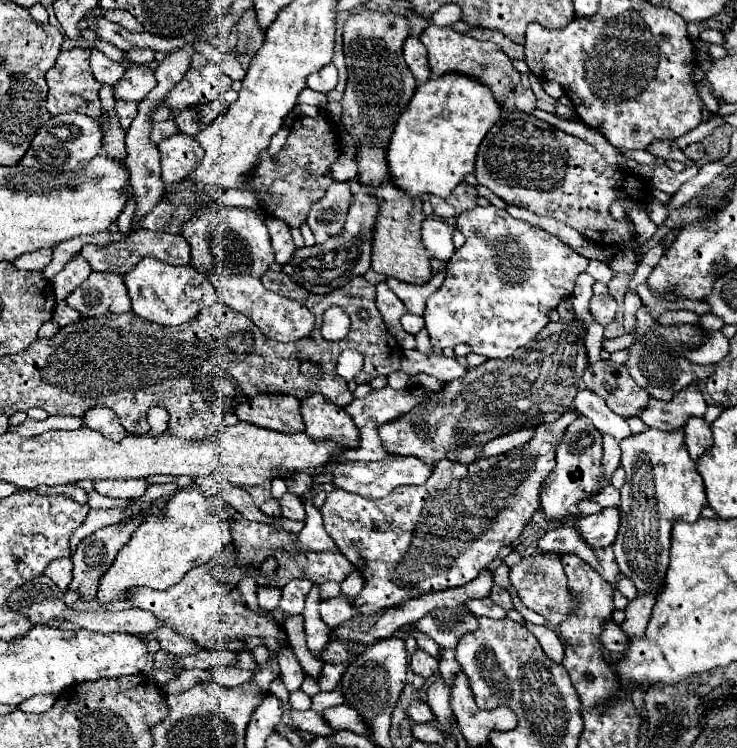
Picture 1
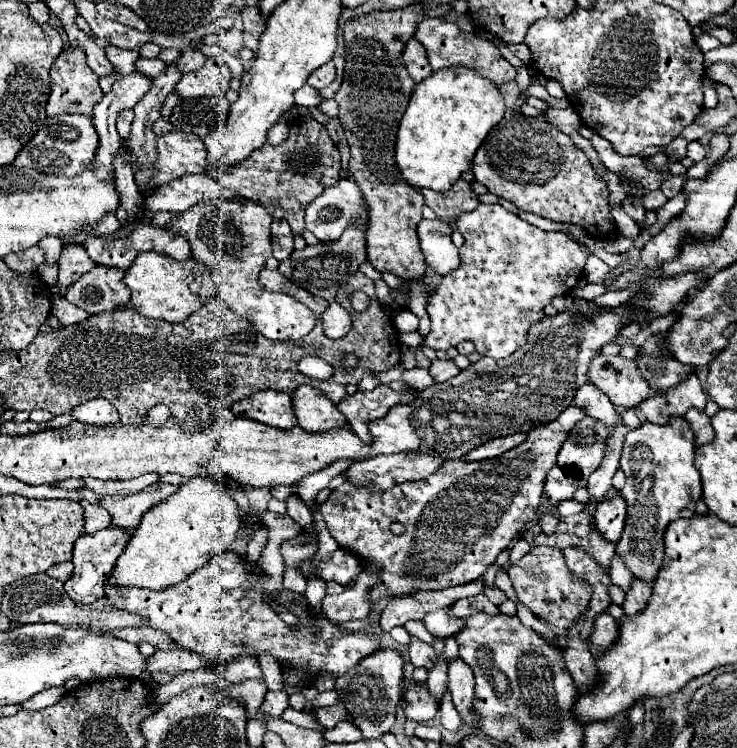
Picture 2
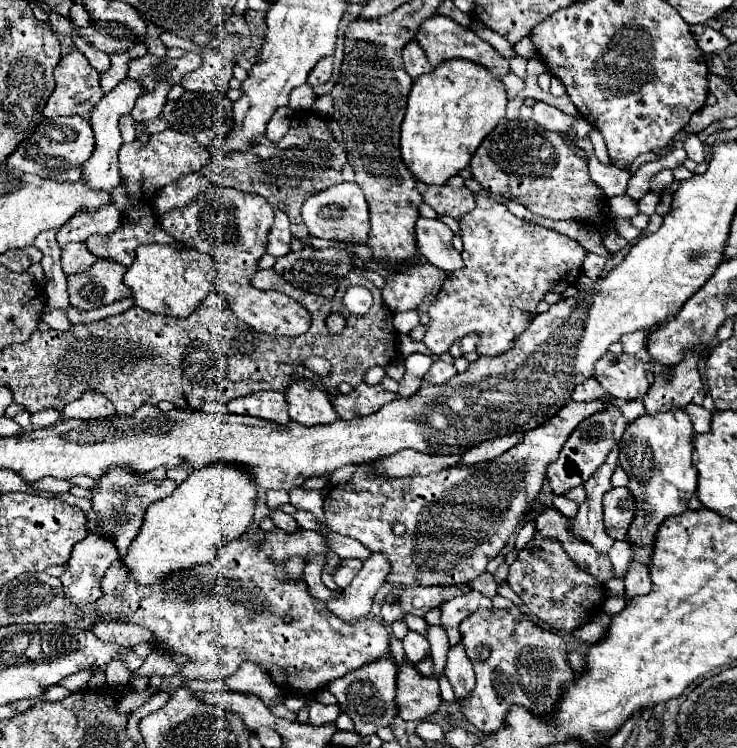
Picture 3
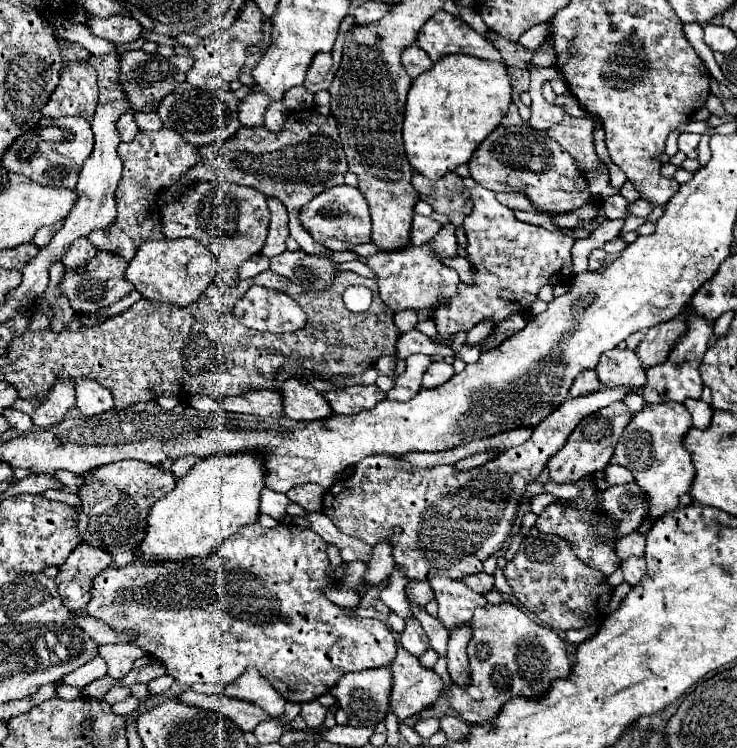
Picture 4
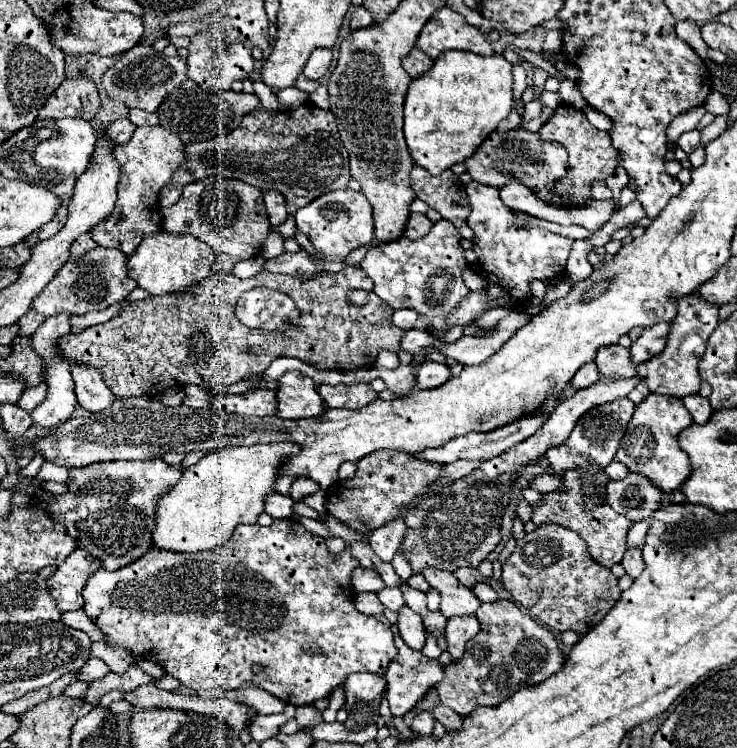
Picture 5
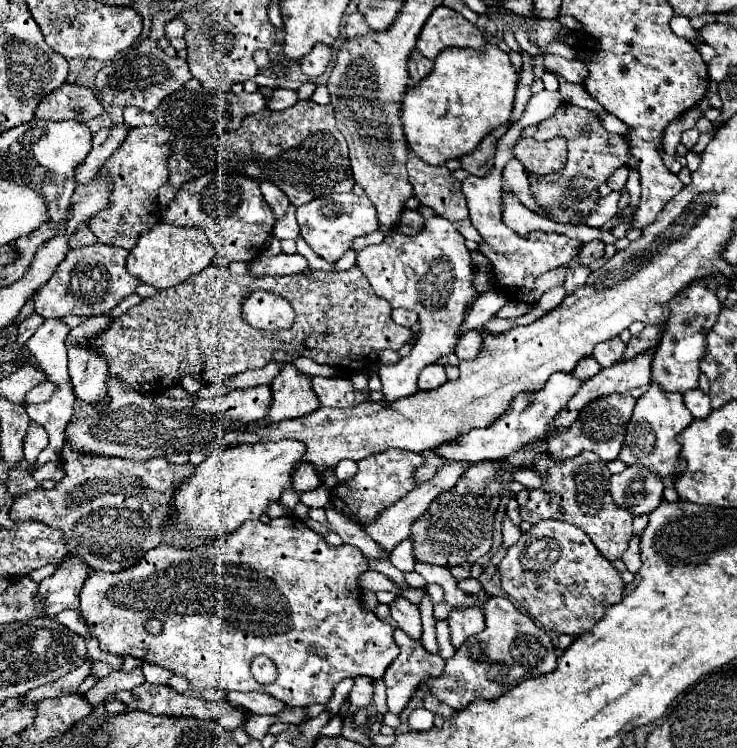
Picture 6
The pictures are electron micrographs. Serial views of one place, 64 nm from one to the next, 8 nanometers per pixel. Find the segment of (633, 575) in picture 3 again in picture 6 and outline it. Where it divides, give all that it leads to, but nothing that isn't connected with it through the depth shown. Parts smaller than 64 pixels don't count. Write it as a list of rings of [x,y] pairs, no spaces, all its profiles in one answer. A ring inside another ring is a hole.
[[[634,536],[634,538],[630,540],[630,544],[628,544],[628,550],[624,552],[622,560],[624,560],[624,564],[626,564],[628,572],[636,574],[636,572],[640,570],[642,562],[640,562],[640,538],[638,538],[638,536]]]

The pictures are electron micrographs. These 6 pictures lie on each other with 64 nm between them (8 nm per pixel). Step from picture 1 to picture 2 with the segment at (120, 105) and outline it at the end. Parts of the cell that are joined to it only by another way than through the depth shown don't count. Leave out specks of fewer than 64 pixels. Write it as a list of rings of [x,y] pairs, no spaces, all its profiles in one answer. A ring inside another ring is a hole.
[[[122,110],[118,114],[118,120],[116,120],[116,130],[118,134],[128,140],[128,132],[130,132],[130,124],[132,124],[132,118],[134,118],[134,112],[132,110]]]

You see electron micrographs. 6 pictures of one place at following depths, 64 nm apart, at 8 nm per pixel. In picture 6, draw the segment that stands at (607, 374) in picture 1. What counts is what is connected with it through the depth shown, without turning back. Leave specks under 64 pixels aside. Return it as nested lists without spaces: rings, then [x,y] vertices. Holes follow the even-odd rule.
[[[616,336],[604,344],[598,344],[594,348],[594,358],[596,362],[602,366],[602,368],[610,368],[614,364],[620,364],[624,362],[624,350],[626,346],[622,344],[622,340]]]

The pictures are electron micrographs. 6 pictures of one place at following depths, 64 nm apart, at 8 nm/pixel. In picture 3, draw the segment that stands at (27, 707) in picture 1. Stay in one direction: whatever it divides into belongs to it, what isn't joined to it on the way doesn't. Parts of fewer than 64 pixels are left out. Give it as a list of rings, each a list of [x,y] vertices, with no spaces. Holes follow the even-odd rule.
[[[50,686],[46,692],[44,692],[44,696],[40,698],[40,700],[46,700],[46,702],[58,702],[58,700],[62,700],[62,698],[66,698],[70,692],[66,690],[66,688],[62,688],[62,686]]]

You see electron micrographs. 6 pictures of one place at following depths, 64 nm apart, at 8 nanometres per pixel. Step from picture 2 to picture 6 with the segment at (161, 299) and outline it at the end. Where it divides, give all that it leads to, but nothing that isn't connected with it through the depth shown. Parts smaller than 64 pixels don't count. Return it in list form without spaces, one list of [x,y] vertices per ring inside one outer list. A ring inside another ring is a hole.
[[[160,222],[156,224],[156,228],[140,236],[136,248],[130,250],[128,272],[144,284],[164,290],[184,282],[192,274],[200,274],[208,264],[212,264],[212,256],[214,248],[212,244],[208,244],[204,232],[200,232],[198,228],[176,228]]]

